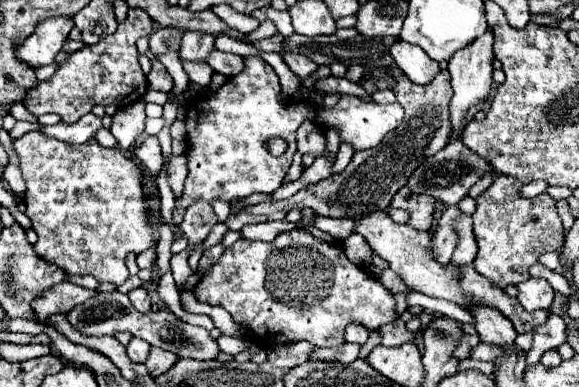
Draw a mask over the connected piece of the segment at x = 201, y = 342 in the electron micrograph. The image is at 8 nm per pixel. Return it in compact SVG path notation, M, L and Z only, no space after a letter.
M118 291L114 293L100 293L80 305L76 305L70 313L70 323L84 335L94 335L94 337L102 337L102 335L114 335L116 331L128 331L136 337L142 337L144 341L148 341L154 347L172 351L178 357L192 357L192 359L216 359L220 353L220 347L216 343L216 339L204 329L204 327L196 327L196 325L188 325L182 319L178 319L174 313L170 311L148 311L148 313L138 313L130 301L128 295L122 295Z

